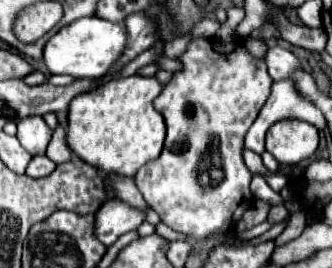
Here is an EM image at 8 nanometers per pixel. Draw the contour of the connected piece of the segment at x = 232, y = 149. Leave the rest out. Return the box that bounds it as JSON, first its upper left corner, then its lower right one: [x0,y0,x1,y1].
[136,38,272,240]

